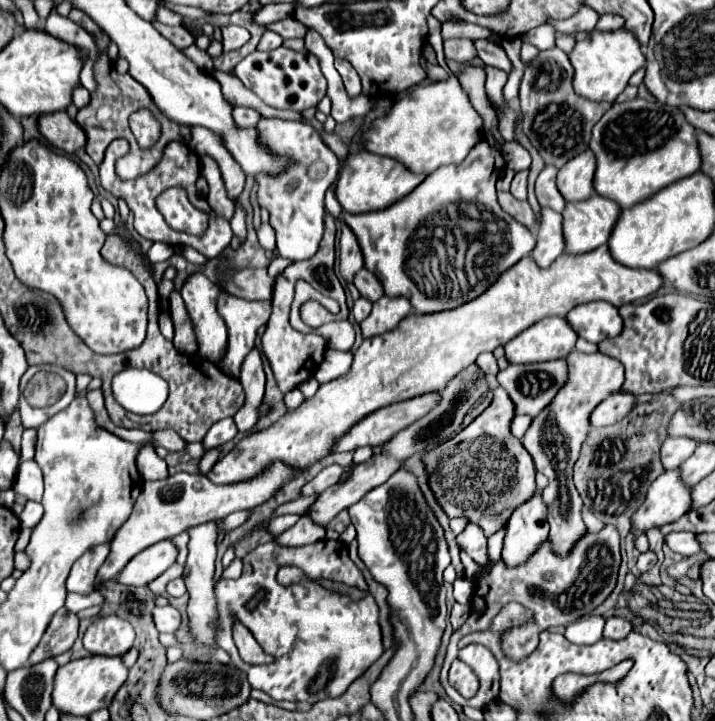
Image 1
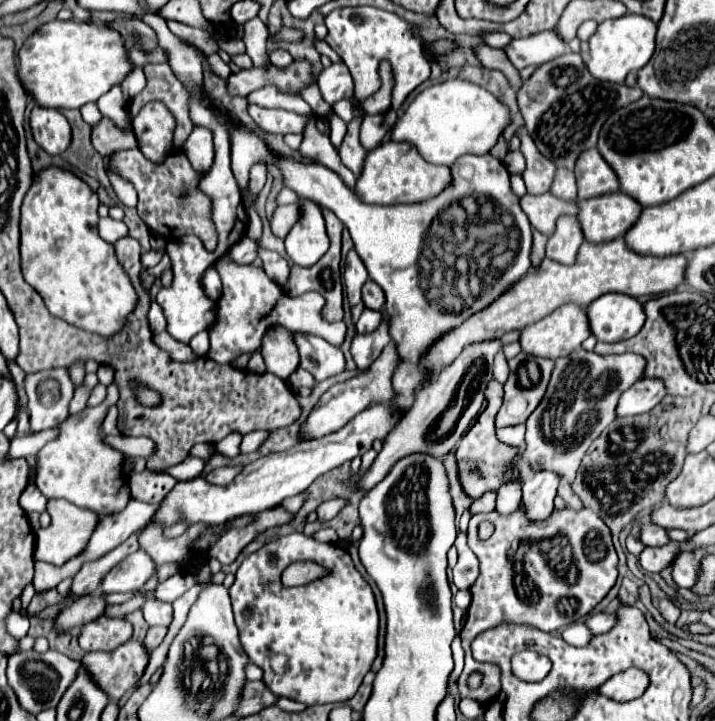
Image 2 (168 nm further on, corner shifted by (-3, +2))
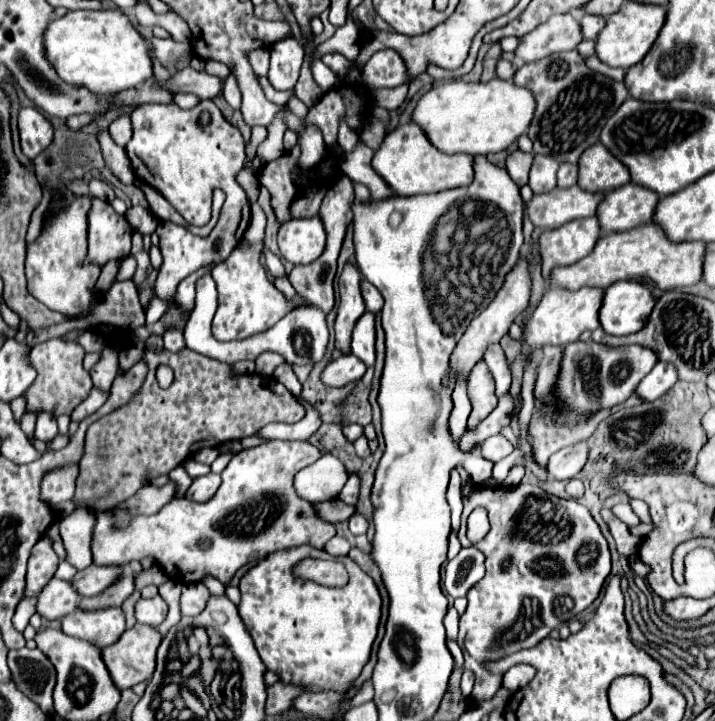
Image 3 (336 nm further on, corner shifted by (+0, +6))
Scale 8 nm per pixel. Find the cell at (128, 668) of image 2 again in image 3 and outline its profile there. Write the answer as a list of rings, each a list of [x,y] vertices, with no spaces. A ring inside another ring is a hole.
[[[136,624],[134,628],[126,630],[116,644],[102,650],[102,658],[120,690],[152,678],[160,642],[162,634],[156,628]]]

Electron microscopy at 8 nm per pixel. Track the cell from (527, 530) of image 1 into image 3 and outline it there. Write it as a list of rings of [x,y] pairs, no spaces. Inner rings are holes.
[[[578,442],[578,444],[558,450],[556,454],[550,456],[548,474],[556,480],[574,478],[584,468],[584,464],[588,460],[588,452],[590,452],[590,448],[586,442]]]

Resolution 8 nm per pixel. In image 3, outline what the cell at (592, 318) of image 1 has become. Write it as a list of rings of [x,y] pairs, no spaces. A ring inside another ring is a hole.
[[[616,282],[604,292],[600,324],[608,334],[624,336],[644,328],[656,298],[642,282]]]

